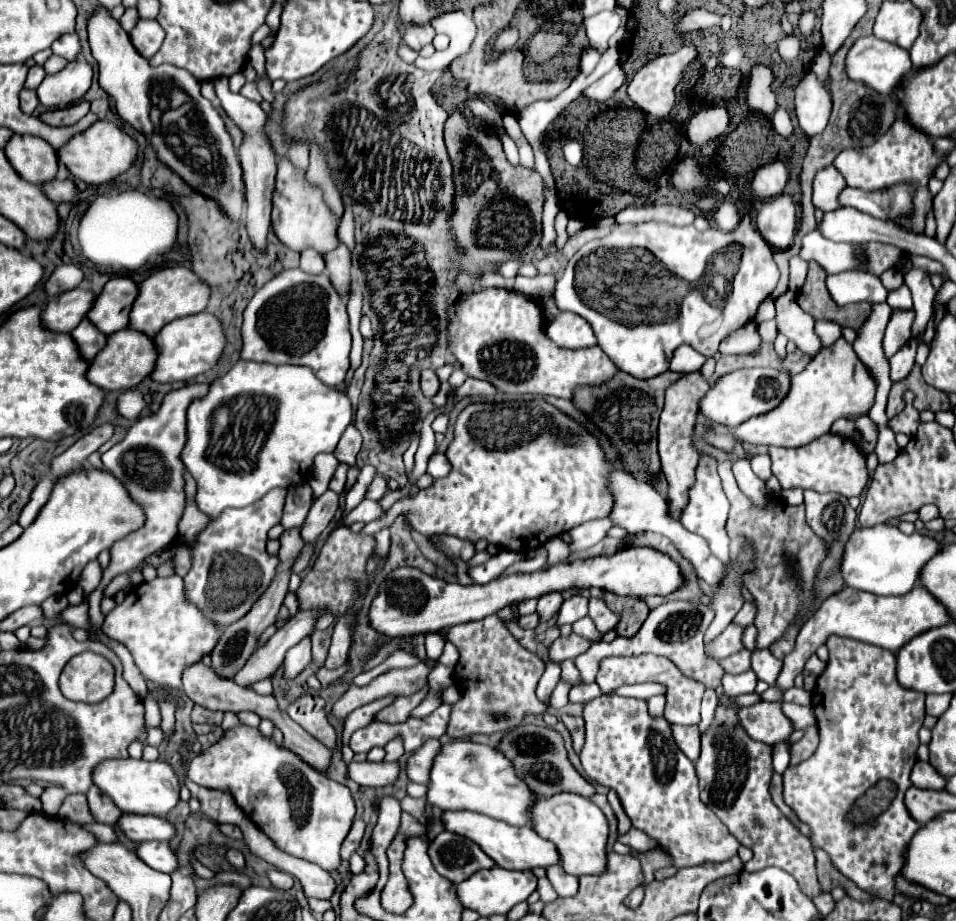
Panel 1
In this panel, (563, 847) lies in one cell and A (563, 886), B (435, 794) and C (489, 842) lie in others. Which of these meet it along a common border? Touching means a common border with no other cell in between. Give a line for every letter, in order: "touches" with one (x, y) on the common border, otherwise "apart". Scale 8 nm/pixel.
A: touches (566, 871)
B: touches (528, 810)
C: touches (549, 840)

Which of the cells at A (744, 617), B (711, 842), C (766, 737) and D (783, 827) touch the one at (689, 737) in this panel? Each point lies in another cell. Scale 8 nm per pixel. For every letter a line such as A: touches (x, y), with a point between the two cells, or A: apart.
A: apart
B: touches (679, 747)
C: apart
D: touches (701, 748)

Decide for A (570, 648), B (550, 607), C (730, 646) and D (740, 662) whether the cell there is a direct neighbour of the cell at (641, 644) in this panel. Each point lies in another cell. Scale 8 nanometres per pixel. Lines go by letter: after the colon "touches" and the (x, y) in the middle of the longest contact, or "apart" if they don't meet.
A: touches (582, 653)
B: apart
C: touches (707, 655)
D: touches (721, 666)

